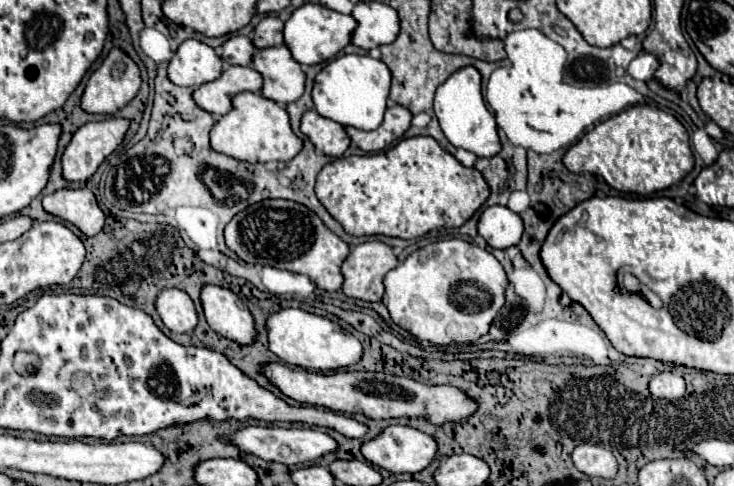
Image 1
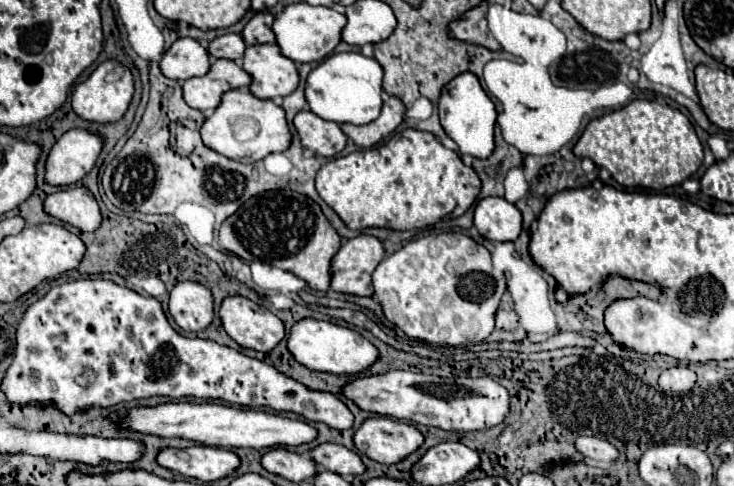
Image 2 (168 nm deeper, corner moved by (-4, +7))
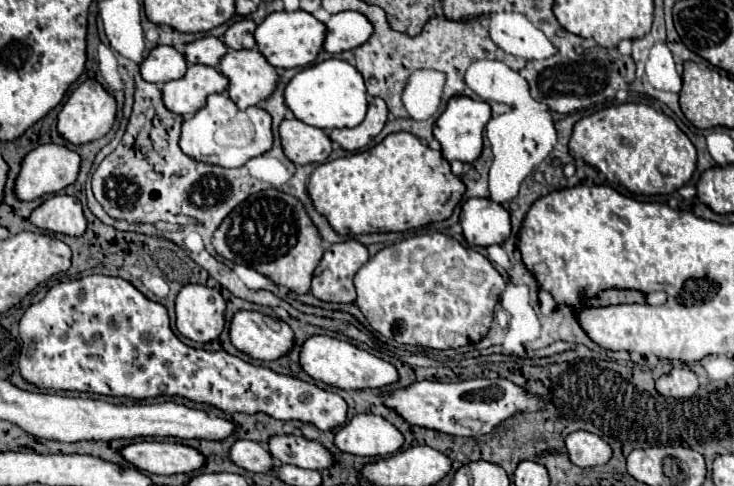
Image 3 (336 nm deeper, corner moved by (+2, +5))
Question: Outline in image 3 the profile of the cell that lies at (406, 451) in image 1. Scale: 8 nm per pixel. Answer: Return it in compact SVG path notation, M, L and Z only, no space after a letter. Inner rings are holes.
M355 415L335 435L335 445L351 455L363 457L387 457L397 453L405 443L405 437L397 427L377 415Z

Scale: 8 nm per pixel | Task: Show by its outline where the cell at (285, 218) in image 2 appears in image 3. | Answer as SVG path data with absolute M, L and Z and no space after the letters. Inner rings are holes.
M265 189L247 197L213 233L213 247L221 257L247 265L295 293L309 293L313 271L323 255L321 243L323 239L303 203L279 189Z

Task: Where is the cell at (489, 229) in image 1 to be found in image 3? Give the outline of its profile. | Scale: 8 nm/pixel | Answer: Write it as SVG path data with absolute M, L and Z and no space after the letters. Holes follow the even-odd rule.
M467 199L461 207L461 227L469 245L489 247L511 235L509 211L491 199Z

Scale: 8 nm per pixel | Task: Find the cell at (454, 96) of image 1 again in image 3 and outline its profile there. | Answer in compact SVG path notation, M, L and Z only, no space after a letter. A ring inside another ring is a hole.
M455 95L447 101L445 111L439 115L433 127L435 139L441 143L441 153L447 161L473 163L483 149L483 129L491 119L491 107L485 101L475 101L467 95Z

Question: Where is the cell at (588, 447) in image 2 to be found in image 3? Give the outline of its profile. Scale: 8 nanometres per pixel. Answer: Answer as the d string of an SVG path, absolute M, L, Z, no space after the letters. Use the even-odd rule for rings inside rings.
M575 431L565 439L569 457L579 467L605 465L611 459L611 447L597 435L587 431Z

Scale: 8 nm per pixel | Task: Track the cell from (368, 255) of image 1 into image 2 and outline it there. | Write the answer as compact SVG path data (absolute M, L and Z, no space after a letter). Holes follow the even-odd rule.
M359 235L343 241L331 259L331 289L337 293L371 297L371 273L385 257L383 245L377 237Z

